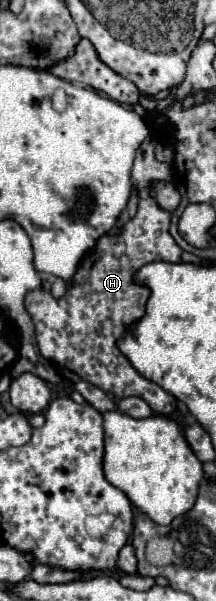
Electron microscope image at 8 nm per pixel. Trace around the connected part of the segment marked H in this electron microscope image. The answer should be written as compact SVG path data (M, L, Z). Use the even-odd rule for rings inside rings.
M156 139L152 141L144 141L136 153L136 159L134 159L134 167L132 167L132 181L136 185L136 189L140 191L140 203L138 203L138 209L140 213L136 215L136 219L130 219L128 223L124 223L120 227L118 233L114 235L104 235L98 245L96 245L96 261L92 263L92 267L80 267L72 279L72 287L66 291L66 295L62 299L52 299L50 297L50 283L44 281L44 289L36 289L36 291L30 291L26 295L26 311L30 313L32 317L32 323L36 327L36 343L38 343L38 351L44 359L52 361L56 367L58 367L58 373L70 381L70 383L76 383L80 379L100 387L102 391L106 393L112 393L116 399L124 399L124 397L140 397L144 399L152 411L156 415L170 415L174 409L176 409L176 399L166 393L162 387L154 385L152 381L148 381L146 377L140 377L140 373L132 367L132 363L126 359L126 355L118 349L118 339L122 339L130 327L144 315L146 311L146 301L150 297L150 289L148 287L140 287L136 281L134 281L134 273L146 265L146 263L152 263L152 261L170 261L170 263L178 263L180 261L180 255L182 255L182 249L176 245L176 241L172 239L172 235L168 233L168 225L170 225L170 213L160 209L156 199L150 197L150 189L152 185L146 181L146 183L136 183L136 171L172 171L172 165L170 163L160 163L154 159L154 145L156 145Z

